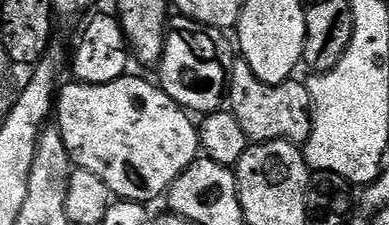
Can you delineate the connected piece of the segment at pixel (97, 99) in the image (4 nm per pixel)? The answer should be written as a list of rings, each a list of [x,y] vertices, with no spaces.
[[[125,75],[114,83],[101,85],[65,84],[56,94],[54,125],[60,130],[62,143],[72,156],[75,168],[98,175],[102,183],[121,201],[152,203],[155,197],[163,198],[168,188],[182,175],[182,171],[194,164],[201,152],[200,130],[197,122],[166,95],[159,84],[143,81],[140,77]]]

